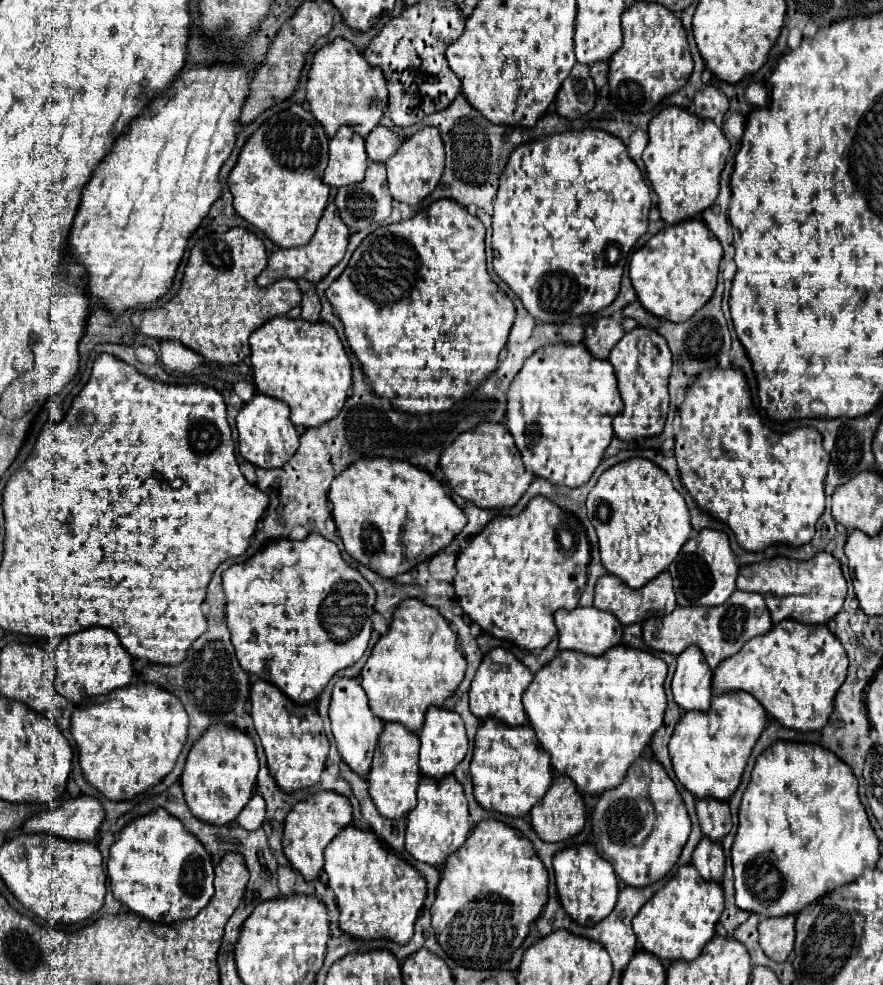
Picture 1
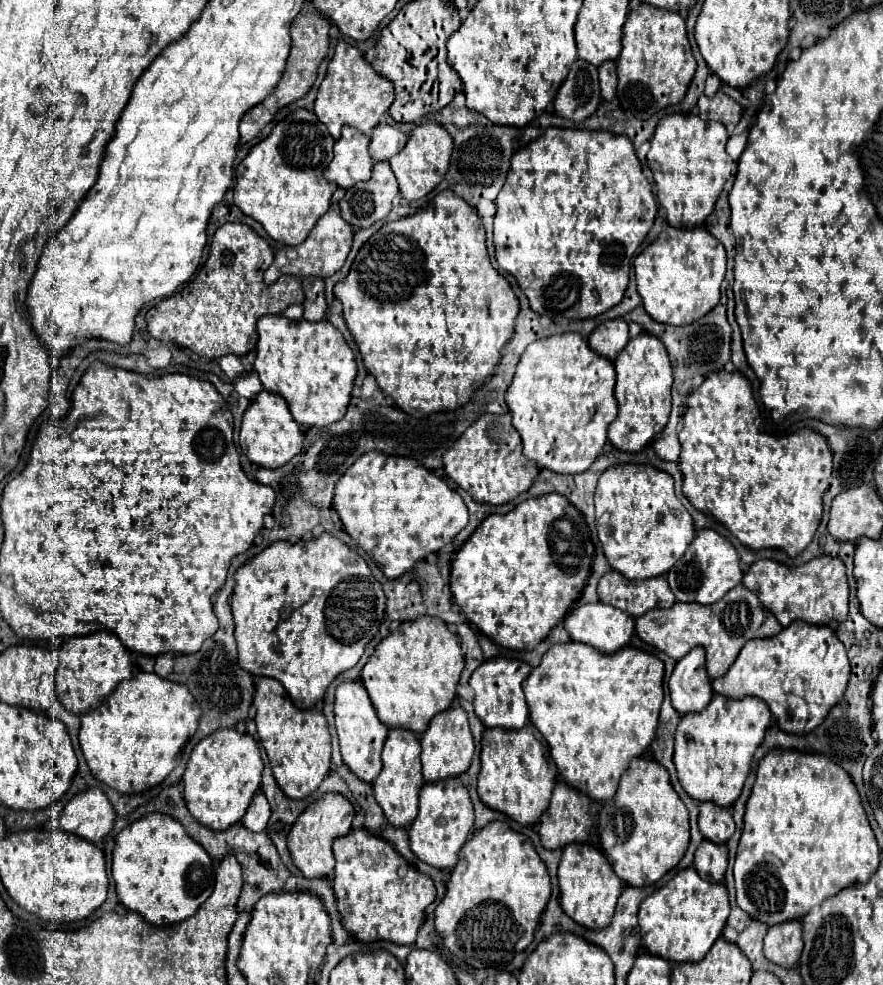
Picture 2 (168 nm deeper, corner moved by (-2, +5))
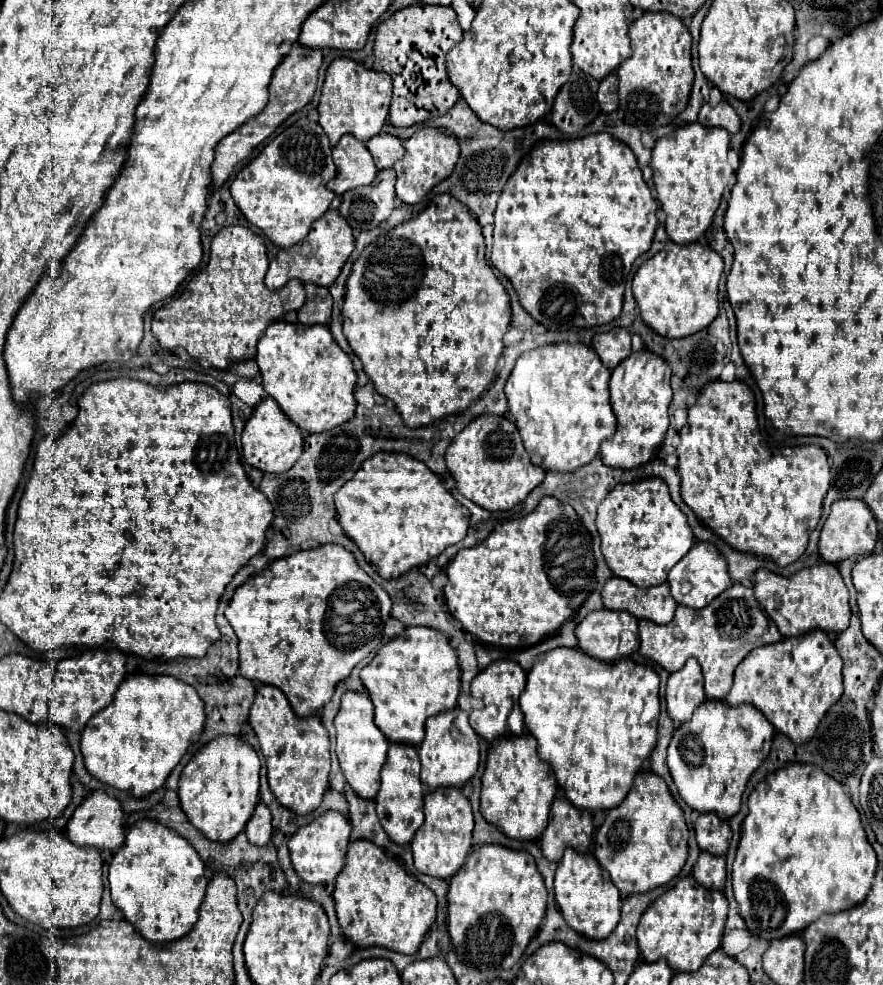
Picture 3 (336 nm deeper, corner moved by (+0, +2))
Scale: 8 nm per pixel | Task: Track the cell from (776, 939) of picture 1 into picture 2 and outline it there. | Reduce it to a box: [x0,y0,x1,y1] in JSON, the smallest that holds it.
[763,921,803,969]

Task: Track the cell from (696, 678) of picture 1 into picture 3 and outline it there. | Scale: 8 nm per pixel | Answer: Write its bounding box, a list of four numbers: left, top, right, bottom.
[667,658,705,724]

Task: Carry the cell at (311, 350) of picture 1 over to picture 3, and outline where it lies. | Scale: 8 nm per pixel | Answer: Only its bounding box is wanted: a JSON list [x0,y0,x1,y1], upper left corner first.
[257,322,355,434]

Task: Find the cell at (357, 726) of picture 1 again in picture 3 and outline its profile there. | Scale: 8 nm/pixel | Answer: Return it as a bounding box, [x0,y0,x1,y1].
[335,692,389,798]

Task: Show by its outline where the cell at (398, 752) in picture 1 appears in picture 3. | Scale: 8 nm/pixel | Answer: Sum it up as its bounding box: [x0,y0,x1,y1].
[375,742,423,844]

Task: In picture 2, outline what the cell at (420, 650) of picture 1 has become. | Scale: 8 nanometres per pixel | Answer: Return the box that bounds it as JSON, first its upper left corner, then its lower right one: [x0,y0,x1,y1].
[361,617,465,733]

